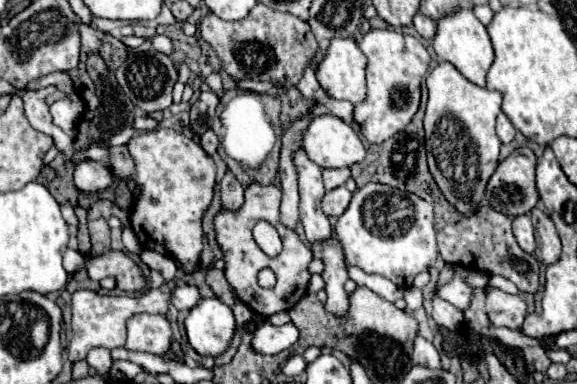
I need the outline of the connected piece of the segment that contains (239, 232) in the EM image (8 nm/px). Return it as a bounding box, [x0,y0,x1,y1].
[214,183,312,317]

